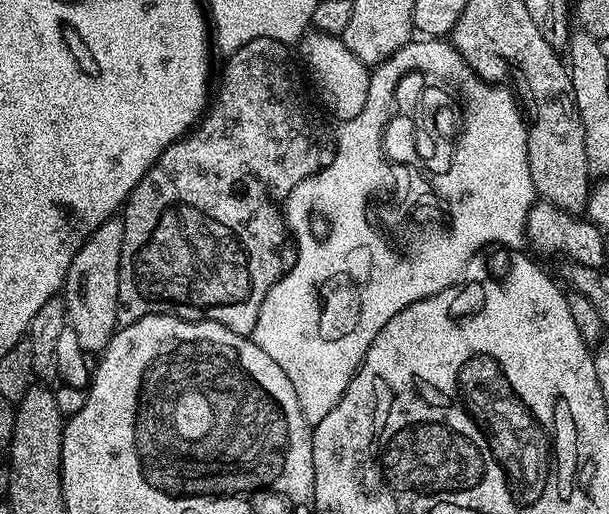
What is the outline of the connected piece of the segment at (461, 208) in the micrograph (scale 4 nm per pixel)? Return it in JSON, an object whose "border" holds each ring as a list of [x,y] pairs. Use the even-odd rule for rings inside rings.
{"border":[[[440,37],[418,39],[409,41],[402,49],[398,49],[398,53],[391,55],[371,72],[372,80],[362,113],[353,119],[343,120],[339,124],[340,131],[338,127],[335,132],[334,161],[299,183],[286,199],[286,203],[289,203],[288,211],[286,207],[286,222],[294,236],[294,258],[284,276],[273,285],[270,293],[266,293],[266,301],[262,301],[262,309],[250,337],[258,349],[269,355],[282,369],[282,373],[290,377],[298,405],[302,405],[302,417],[306,417],[310,425],[322,421],[322,417],[326,417],[326,413],[330,413],[330,409],[342,401],[342,393],[346,393],[346,385],[350,385],[354,372],[365,357],[366,349],[373,343],[374,337],[382,333],[384,323],[390,321],[390,317],[402,313],[402,309],[419,299],[436,295],[443,287],[453,287],[460,282],[464,278],[466,265],[477,251],[489,245],[519,248],[520,242],[523,244],[526,239],[528,211],[538,199],[534,181],[530,177],[528,123],[517,96],[500,83],[483,80],[473,82],[473,78],[464,75],[464,58],[456,52],[451,42]],[[410,67],[451,76],[453,82],[461,86],[464,98],[468,101],[468,122],[455,166],[440,181],[440,197],[448,203],[448,221],[454,225],[452,233],[444,235],[438,233],[438,229],[428,229],[422,237],[424,243],[420,249],[416,249],[412,261],[396,263],[396,245],[390,245],[388,225],[382,225],[380,219],[368,219],[368,215],[372,215],[372,209],[378,203],[377,197],[382,193],[382,185],[388,181],[386,165],[376,159],[376,137],[380,135],[384,118],[388,115],[391,88],[396,84],[397,75]],[[308,207],[328,218],[328,236],[321,243],[316,243],[311,225],[304,220]]]}

